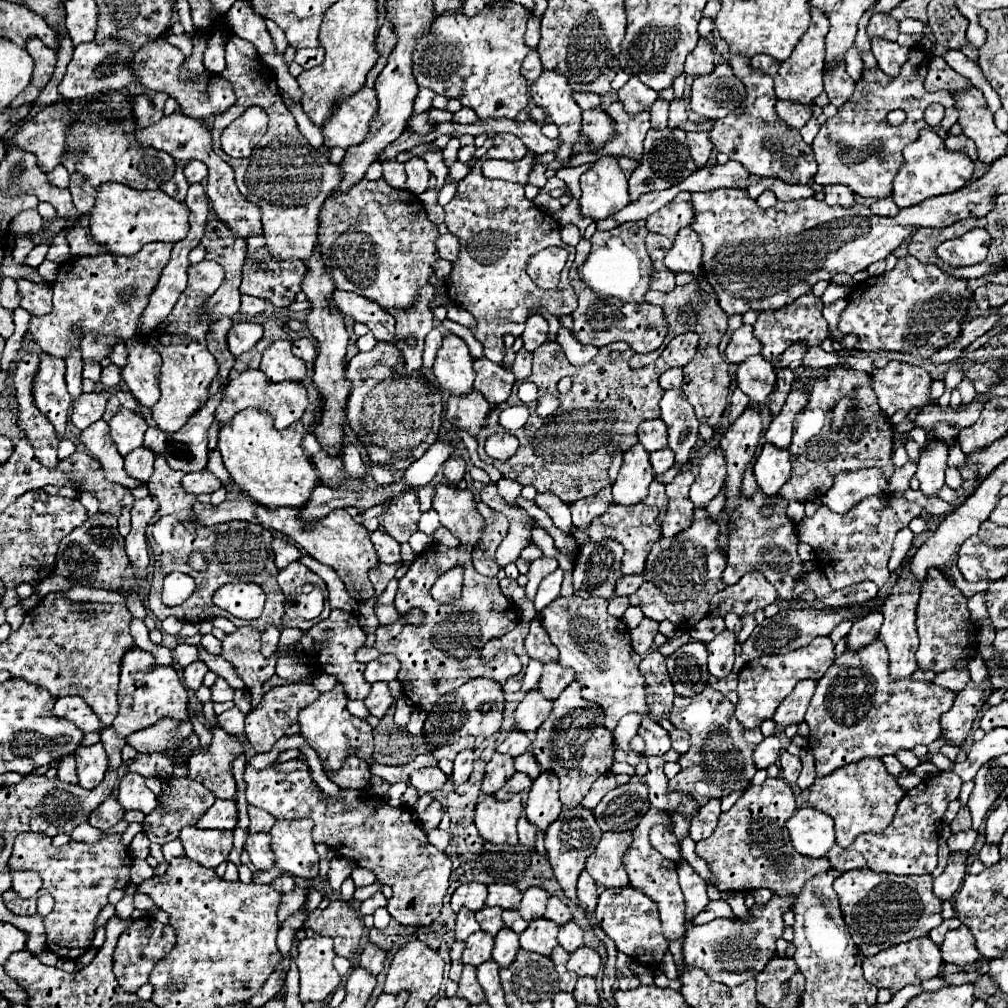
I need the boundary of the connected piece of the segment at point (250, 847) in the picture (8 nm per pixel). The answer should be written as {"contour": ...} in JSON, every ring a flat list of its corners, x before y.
{"contour":[[255,833,247,837,245,849,251,857,251,863,257,869,271,869,275,865,273,851,271,851,271,835,269,833]]}

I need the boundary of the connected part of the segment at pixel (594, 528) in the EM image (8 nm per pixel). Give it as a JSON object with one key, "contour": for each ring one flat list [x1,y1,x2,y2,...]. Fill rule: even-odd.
{"contour":[[643,503,631,505,631,507,623,507,623,505,611,505,601,517,595,517,591,521,591,525,587,529,575,529,573,537,577,541,577,545,585,545,589,541,601,541,605,537,615,539,617,543,621,543,625,547,625,555,623,555,623,563,621,563,621,573,623,575,639,575,645,569,645,559,649,555,651,545,661,537,659,533,659,521,657,521,659,509,657,507,649,507]]}

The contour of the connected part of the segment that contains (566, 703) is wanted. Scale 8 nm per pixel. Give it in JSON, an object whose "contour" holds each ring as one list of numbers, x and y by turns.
{"contour":[[573,681,553,703,549,719,545,719,545,723,537,729,531,753,543,771,551,771,559,777,561,803,569,809,583,801,597,777,609,773,615,753,613,735,603,727,601,709,597,709,593,701,581,699,581,685,577,685,577,681]]}

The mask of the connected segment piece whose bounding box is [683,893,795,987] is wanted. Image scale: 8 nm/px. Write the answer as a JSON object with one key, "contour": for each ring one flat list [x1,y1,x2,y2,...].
{"contour":[[775,895,765,905,753,905,749,909,749,919,727,919,719,917,705,925,687,927,683,939,683,959,687,965,703,969,711,981,723,983,727,987,737,987,747,979,755,979,757,973,765,969,775,953,775,941,783,935,783,913,793,907,795,895]]}

